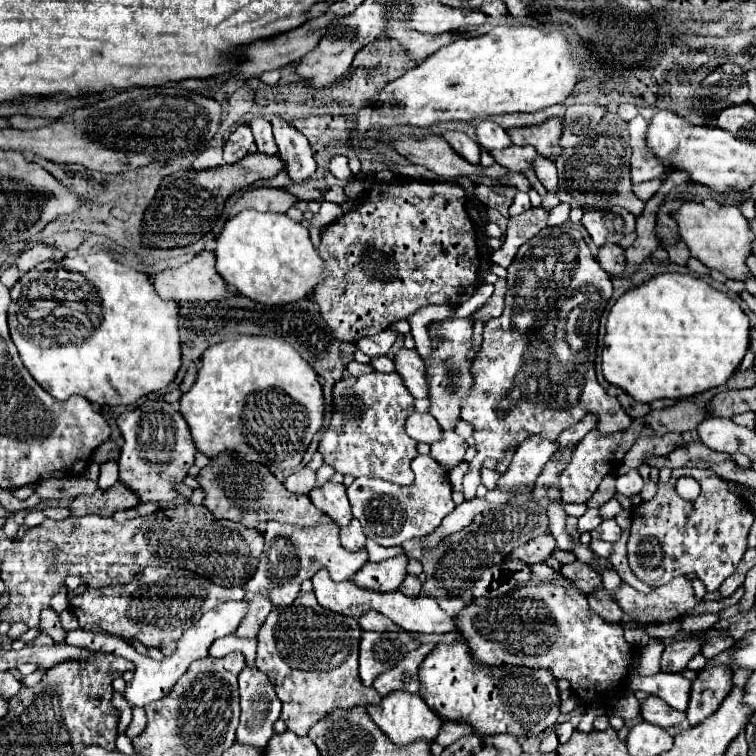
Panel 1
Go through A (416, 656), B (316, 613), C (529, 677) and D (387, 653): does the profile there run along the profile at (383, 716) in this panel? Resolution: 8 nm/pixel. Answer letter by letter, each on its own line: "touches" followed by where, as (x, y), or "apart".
A: touches (401, 690)
B: touches (374, 703)
C: touches (430, 707)
D: apart

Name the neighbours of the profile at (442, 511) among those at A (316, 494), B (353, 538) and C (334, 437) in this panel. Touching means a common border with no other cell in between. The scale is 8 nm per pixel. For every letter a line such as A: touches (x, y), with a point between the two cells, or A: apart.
A: touches (349, 503)
B: touches (361, 527)
C: touches (391, 482)

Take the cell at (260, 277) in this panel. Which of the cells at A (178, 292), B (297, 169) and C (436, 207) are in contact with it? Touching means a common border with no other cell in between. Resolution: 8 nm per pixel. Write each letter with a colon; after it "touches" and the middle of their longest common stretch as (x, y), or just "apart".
A: touches (218, 271)
B: apart
C: touches (323, 267)

